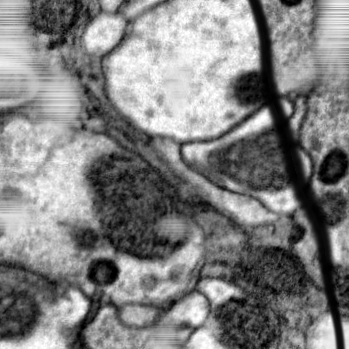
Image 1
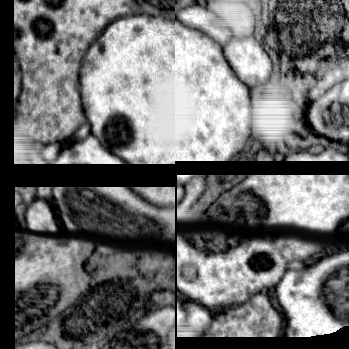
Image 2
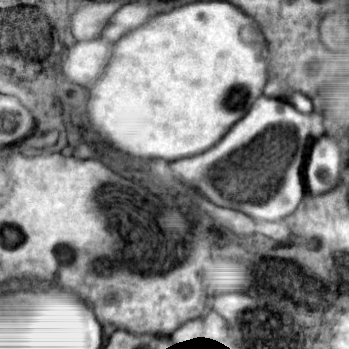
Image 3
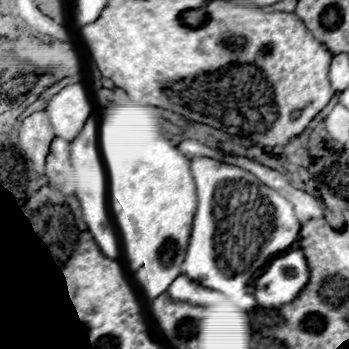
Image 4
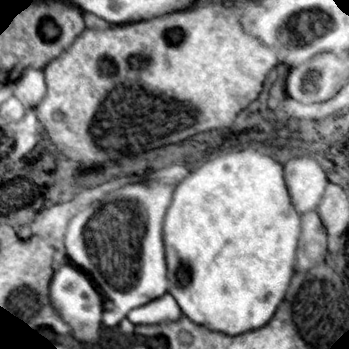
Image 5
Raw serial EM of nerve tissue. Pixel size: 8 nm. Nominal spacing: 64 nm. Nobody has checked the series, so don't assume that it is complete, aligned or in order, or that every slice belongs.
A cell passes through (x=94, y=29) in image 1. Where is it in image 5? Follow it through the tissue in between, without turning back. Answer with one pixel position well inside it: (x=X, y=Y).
(x=304, y=182)

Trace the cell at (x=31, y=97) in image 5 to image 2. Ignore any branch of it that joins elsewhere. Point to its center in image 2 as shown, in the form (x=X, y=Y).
(x=197, y=319)

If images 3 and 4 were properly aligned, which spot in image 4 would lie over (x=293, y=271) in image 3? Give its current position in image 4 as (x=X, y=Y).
(x=347, y=191)

